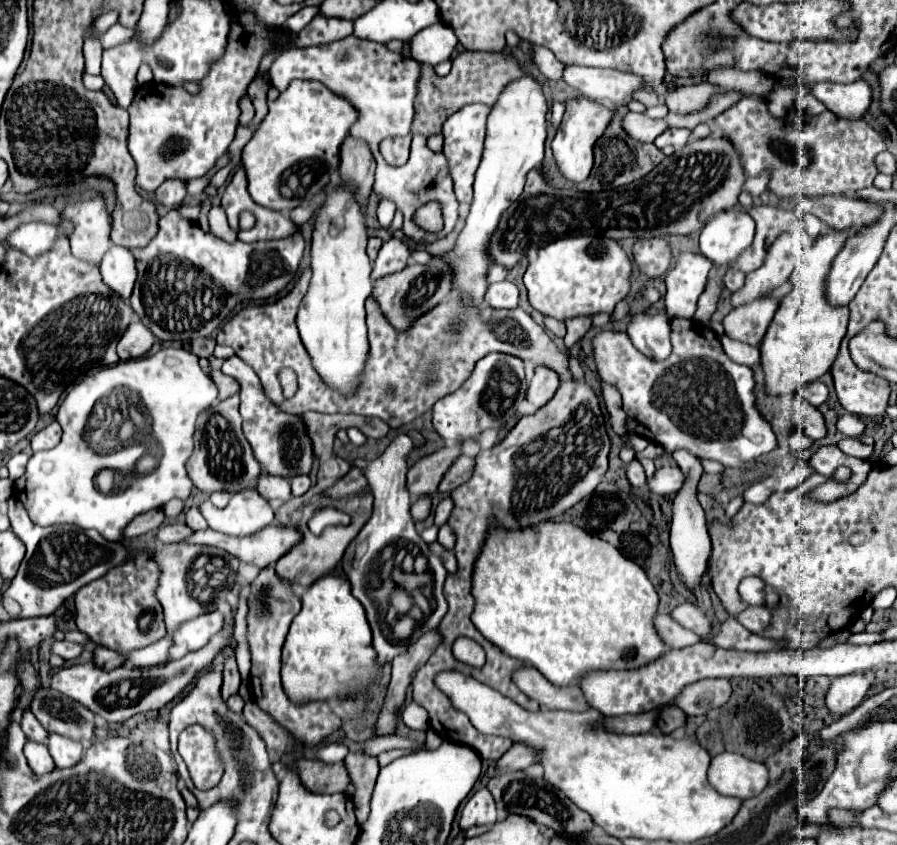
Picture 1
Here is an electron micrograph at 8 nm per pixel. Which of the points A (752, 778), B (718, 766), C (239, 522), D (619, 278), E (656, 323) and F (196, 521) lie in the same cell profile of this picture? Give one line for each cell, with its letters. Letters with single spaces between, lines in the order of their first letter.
A B
C
D
E
F

